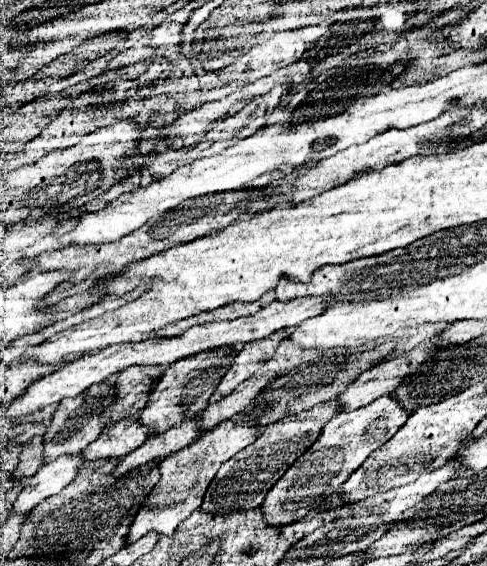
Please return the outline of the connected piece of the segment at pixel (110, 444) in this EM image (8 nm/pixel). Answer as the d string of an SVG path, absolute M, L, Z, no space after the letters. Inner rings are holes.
M138 417L124 419L124 423L114 423L112 427L106 427L100 437L80 453L80 457L84 461L122 459L124 455L140 447L140 443L148 439L148 435L150 431L138 423Z

